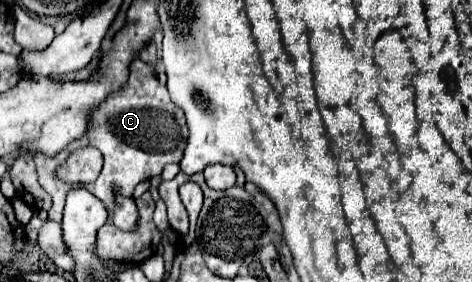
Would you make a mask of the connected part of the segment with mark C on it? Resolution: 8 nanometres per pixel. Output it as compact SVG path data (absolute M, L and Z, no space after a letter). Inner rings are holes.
M134 59L130 65L130 79L128 83L112 93L94 113L88 123L88 131L82 139L76 143L70 143L60 155L48 159L44 155L34 155L38 175L40 175L40 185L52 195L52 209L48 211L48 219L52 221L62 221L62 209L64 209L64 197L68 189L74 187L84 187L90 193L94 193L108 209L108 213L114 207L114 191L120 191L126 197L132 197L134 187L142 181L148 181L152 175L160 175L164 165L168 163L178 163L184 153L184 145L188 141L188 125L186 117L178 111L178 107L172 103L168 89L162 87L156 79L156 73L152 71L150 65L142 63L140 59ZM82 145L92 145L98 147L100 153L104 155L104 169L102 175L94 183L68 185L66 181L60 181L56 177L58 167L66 161L66 157L76 151Z

